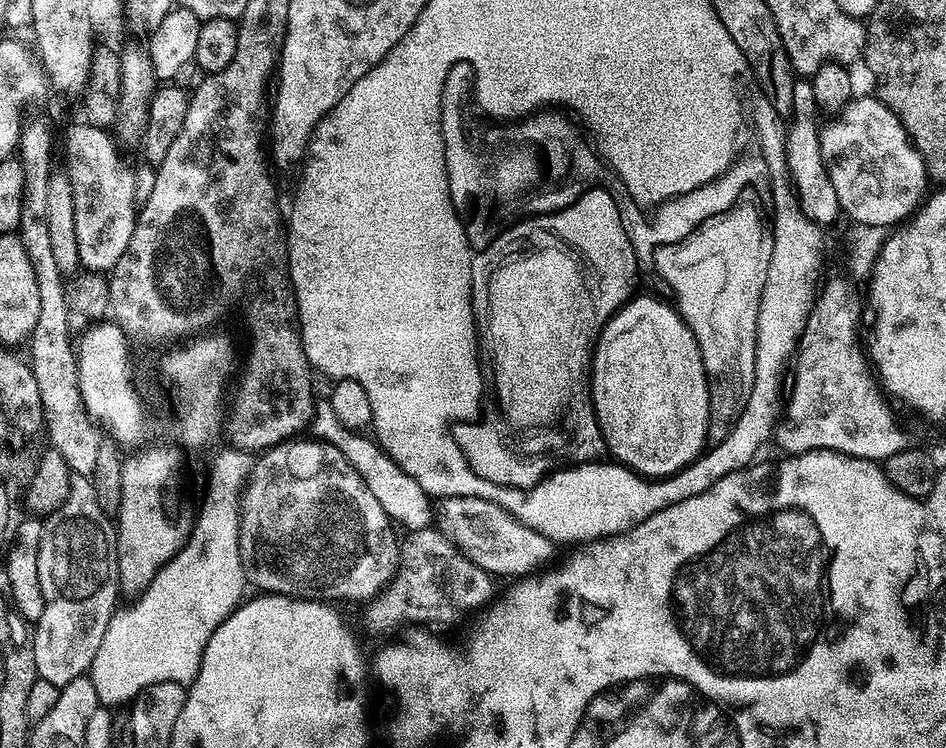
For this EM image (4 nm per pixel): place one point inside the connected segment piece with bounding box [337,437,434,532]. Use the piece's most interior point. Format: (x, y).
(405, 502)

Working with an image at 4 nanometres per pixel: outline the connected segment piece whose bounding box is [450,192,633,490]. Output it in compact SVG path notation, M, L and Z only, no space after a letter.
M595 192L580 200L580 204L565 215L515 228L504 240L495 243L495 248L479 255L482 264L496 264L488 274L490 284L476 293L479 307L484 307L486 314L482 326L492 326L496 356L487 356L482 361L492 401L488 404L484 424L460 422L451 429L450 435L468 465L482 478L507 488L532 490L557 466L590 464L605 455L602 430L592 405L592 363L588 348L592 348L592 336L596 336L596 328L600 328L604 316L608 316L608 312L628 296L628 288L632 288L632 251L612 202L604 192Z

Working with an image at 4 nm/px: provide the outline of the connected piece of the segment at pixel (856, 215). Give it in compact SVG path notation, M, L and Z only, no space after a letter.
M875 95L859 96L849 100L845 108L829 119L832 121L825 128L823 125L819 129L822 162L826 166L826 174L830 174L830 182L834 182L834 190L838 190L841 213L849 216L849 221L884 228L896 226L907 221L919 209L925 199L924 187L930 184L930 177L899 118Z

